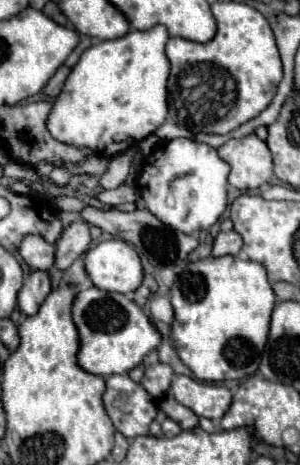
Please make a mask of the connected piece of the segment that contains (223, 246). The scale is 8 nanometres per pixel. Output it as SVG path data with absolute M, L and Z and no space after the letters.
M229 231L229 233L219 233L215 237L215 243L213 243L213 257L223 257L223 255L237 255L239 249L243 247L243 241L241 241L241 235L235 233L235 231Z

